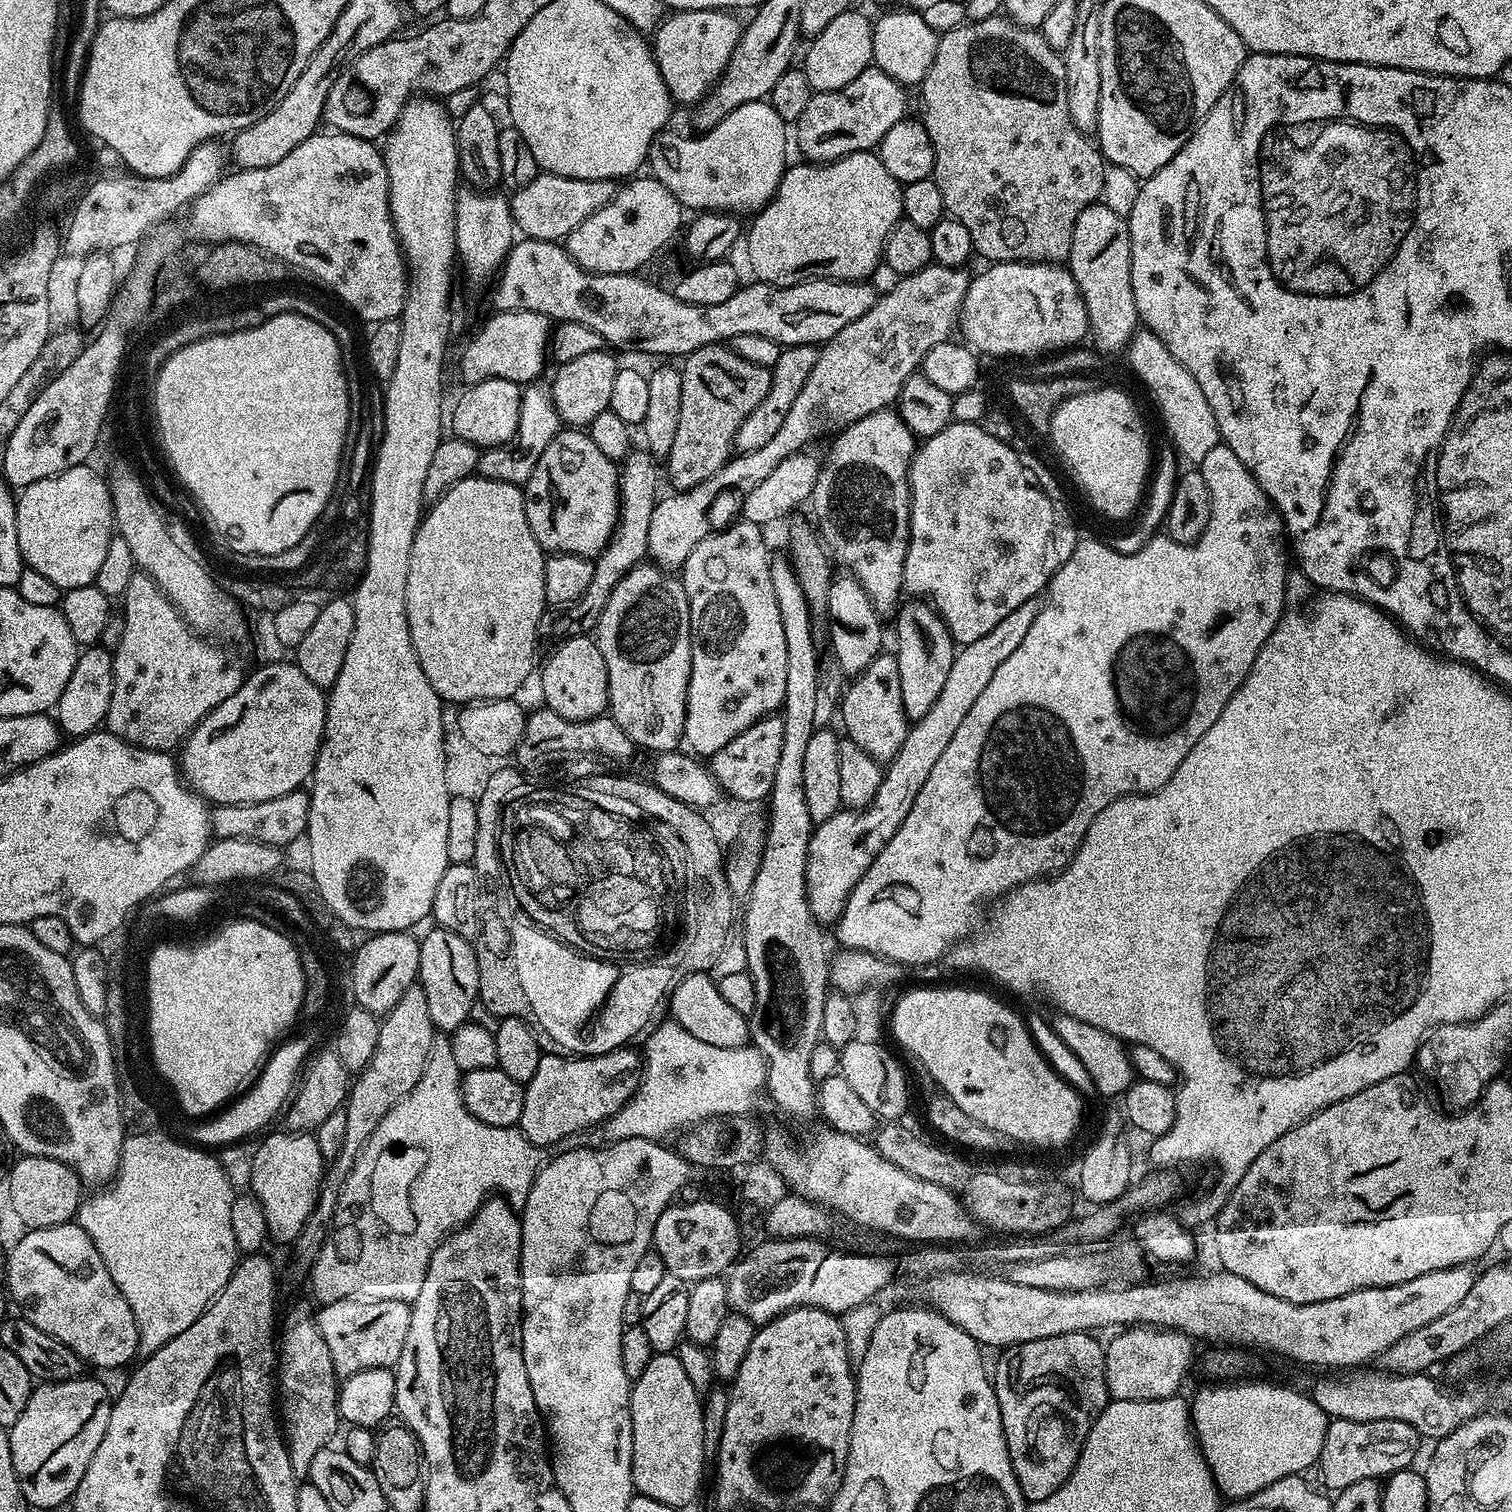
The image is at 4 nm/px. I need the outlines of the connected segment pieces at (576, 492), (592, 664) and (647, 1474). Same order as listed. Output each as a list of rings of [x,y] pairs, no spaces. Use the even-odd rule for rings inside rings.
[[[561,430],[543,451],[522,491],[526,522],[548,554],[565,552],[594,558],[608,545],[620,521],[617,461],[606,458],[584,430]]]
[[[581,634],[561,639],[560,644],[548,656],[544,669],[540,672],[540,692],[544,695],[543,703],[554,714],[562,714],[567,720],[589,720],[608,712],[608,679],[606,661],[602,659],[602,650],[598,650],[591,635]]]
[[[661,1352],[642,1370],[640,1377],[630,1388],[630,1418],[632,1419],[632,1483],[641,1496],[654,1498],[654,1502],[666,1502],[666,1506],[683,1509],[700,1492],[704,1480],[704,1447],[702,1446],[702,1418],[704,1405],[701,1393],[694,1390],[679,1355]]]

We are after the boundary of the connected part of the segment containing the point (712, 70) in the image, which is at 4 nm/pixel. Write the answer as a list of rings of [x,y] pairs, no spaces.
[[[676,10],[660,21],[651,37],[650,47],[658,70],[677,105],[699,104],[724,75],[742,31],[741,21],[732,16],[735,15],[728,10]]]

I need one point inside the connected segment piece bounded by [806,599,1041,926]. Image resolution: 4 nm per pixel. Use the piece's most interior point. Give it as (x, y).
(842, 847)

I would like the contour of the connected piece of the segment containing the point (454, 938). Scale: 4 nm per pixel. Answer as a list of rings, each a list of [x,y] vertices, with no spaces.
[[[432,926],[420,940],[420,974],[418,983],[426,990],[430,1022],[440,1034],[451,1034],[469,1023],[472,1007],[478,1004],[479,959],[473,941],[450,930]]]

